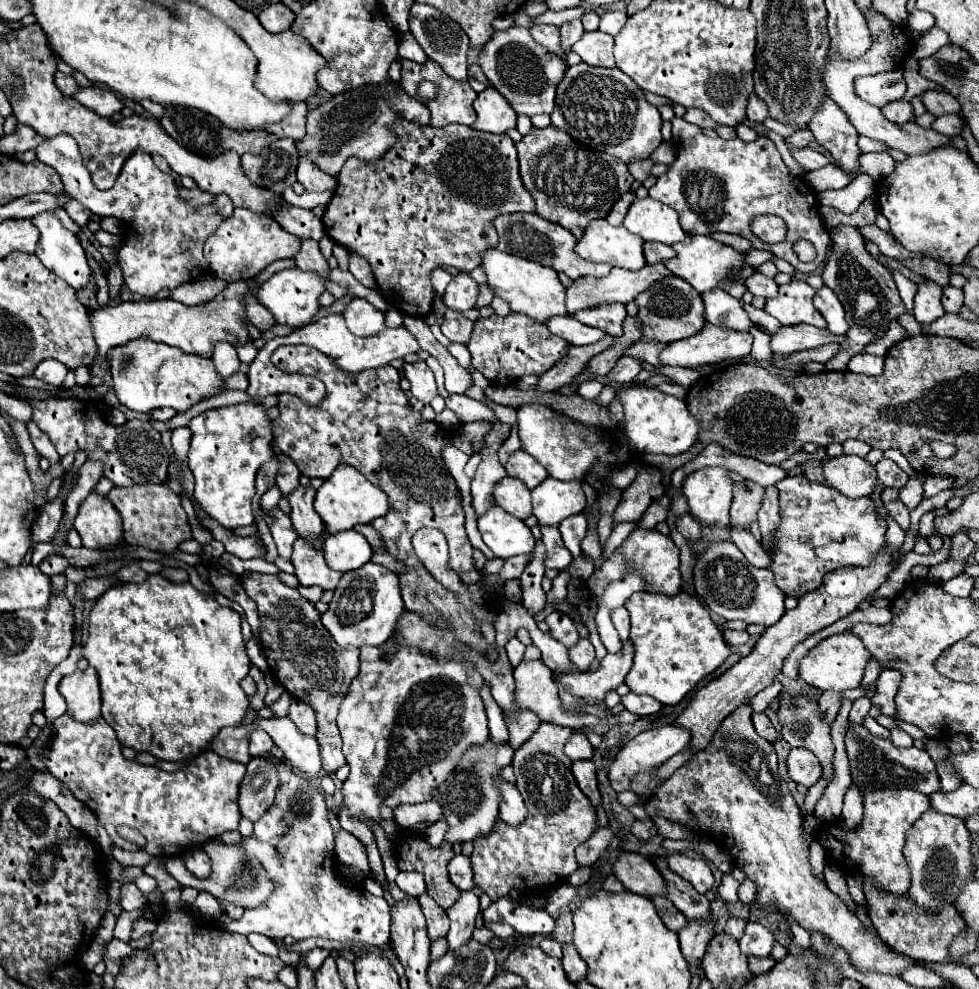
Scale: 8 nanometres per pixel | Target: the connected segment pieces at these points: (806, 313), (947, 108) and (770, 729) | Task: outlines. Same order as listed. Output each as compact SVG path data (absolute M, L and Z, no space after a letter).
M791 280L789 284L779 286L779 294L767 300L765 310L783 326L811 324L817 328L825 328L825 318L813 306L815 292L817 290L811 288L807 282Z
M927 90L923 94L923 104L925 108L935 114L935 116L941 116L941 114L959 114L959 102L947 94L947 92L935 92L935 90Z
M753 714L753 724L755 724L755 730L759 736L763 736L769 742L777 740L777 730L765 714Z

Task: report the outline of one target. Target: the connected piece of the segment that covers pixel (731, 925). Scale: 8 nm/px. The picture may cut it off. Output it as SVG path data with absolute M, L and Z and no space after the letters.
M729 918L725 924L725 934L729 934L735 940L739 940L743 936L743 930L745 930L745 920L741 920L741 918Z

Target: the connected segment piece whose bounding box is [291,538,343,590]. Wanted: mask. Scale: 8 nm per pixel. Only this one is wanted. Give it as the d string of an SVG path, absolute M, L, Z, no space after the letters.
M297 538L293 544L291 562L303 586L321 586L323 590L335 590L339 578L343 576L341 572L325 564L323 550L317 550L315 546L311 546L311 542L303 542L301 538Z

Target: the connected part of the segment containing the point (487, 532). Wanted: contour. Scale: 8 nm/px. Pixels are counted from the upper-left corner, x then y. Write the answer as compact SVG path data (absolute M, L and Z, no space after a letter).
M493 506L487 514L479 516L479 532L489 550L501 560L527 554L535 546L533 534L525 522L507 514L499 506Z

